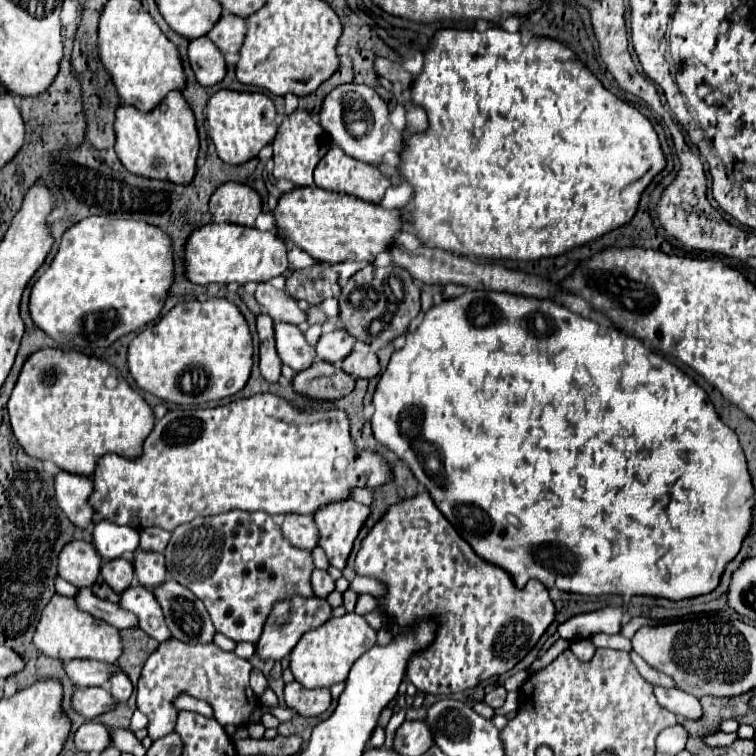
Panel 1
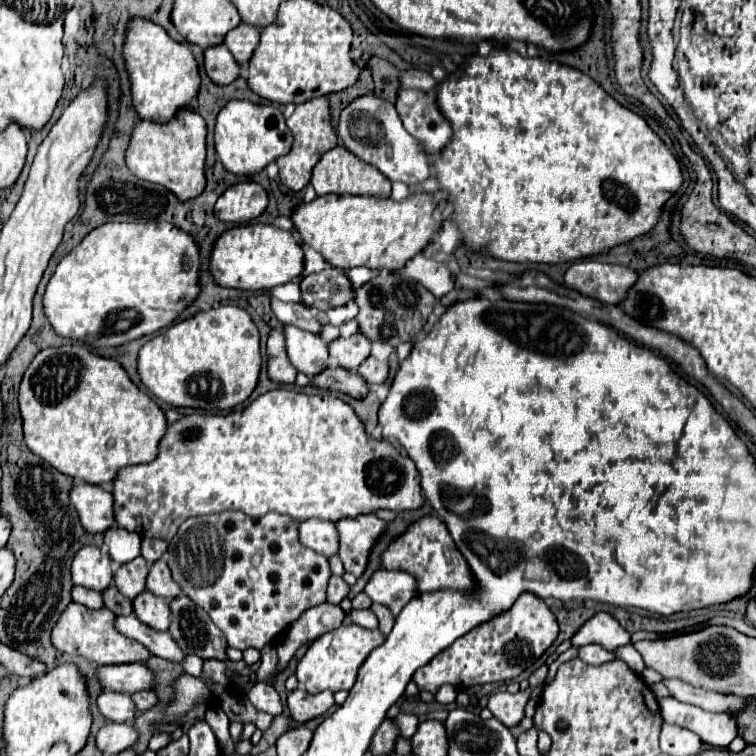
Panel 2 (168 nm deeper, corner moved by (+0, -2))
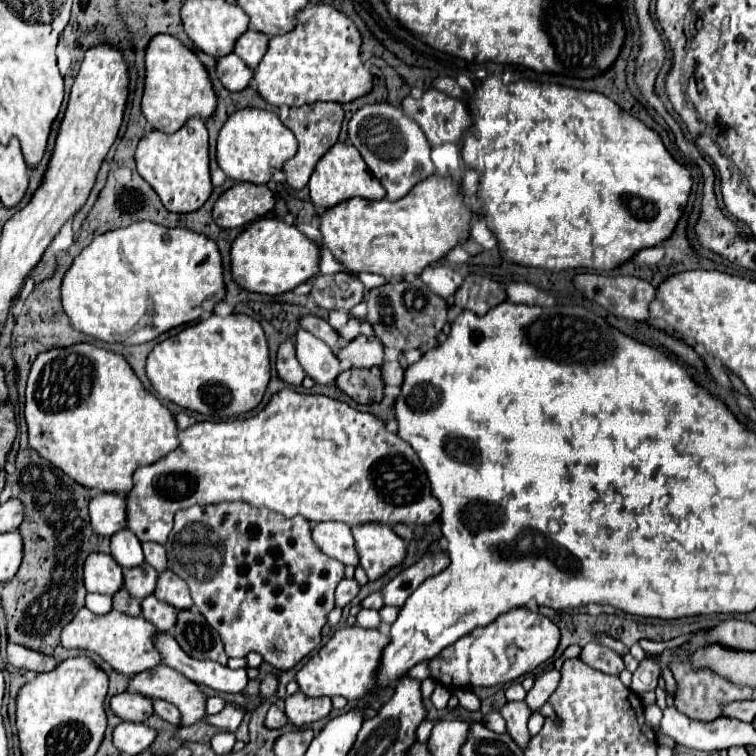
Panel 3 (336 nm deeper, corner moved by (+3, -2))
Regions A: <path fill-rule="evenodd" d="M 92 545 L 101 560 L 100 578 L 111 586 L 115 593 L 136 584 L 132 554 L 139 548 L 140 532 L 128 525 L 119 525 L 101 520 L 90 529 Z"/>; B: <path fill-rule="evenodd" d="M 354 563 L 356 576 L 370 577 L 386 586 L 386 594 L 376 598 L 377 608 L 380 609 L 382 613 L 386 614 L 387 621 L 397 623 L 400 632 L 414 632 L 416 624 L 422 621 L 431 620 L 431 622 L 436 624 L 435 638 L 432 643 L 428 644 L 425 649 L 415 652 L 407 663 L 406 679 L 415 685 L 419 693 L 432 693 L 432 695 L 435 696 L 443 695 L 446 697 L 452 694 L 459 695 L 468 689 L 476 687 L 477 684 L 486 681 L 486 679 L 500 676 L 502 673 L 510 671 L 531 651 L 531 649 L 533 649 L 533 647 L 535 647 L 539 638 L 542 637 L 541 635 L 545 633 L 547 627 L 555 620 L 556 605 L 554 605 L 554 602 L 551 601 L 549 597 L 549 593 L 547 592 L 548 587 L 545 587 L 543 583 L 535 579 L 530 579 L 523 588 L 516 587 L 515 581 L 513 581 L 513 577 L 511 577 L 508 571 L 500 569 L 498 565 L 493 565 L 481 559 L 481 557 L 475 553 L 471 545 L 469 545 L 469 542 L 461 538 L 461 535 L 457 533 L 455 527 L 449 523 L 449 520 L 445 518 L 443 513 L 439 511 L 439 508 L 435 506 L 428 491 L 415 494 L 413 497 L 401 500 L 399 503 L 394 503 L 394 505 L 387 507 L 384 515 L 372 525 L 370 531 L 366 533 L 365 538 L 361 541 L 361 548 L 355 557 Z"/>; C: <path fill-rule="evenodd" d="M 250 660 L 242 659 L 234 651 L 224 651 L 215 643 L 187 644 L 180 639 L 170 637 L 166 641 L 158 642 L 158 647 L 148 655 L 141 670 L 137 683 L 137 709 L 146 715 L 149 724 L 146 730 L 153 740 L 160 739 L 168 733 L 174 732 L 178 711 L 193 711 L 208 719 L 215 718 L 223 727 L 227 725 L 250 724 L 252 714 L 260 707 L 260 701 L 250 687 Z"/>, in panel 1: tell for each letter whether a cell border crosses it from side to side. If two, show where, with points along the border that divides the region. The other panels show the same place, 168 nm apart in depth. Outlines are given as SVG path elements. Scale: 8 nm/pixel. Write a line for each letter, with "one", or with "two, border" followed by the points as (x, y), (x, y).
A: two, border (130, 555), (124, 554), (117, 558), (103, 559), (101, 561)
B: one
C: two, border (179, 710), (171, 701), (185, 691), (204, 700), (212, 708), (214, 717)

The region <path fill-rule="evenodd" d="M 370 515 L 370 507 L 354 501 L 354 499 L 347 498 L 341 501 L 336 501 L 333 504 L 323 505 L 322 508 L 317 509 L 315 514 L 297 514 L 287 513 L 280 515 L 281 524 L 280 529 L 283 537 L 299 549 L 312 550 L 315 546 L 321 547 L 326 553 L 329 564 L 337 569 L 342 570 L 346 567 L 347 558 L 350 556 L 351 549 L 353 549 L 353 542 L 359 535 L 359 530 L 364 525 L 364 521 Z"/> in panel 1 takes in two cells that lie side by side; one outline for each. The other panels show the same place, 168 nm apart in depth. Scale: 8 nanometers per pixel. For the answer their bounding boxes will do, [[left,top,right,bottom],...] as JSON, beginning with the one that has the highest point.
[[312,498,370,570],[280,513,318,550]]

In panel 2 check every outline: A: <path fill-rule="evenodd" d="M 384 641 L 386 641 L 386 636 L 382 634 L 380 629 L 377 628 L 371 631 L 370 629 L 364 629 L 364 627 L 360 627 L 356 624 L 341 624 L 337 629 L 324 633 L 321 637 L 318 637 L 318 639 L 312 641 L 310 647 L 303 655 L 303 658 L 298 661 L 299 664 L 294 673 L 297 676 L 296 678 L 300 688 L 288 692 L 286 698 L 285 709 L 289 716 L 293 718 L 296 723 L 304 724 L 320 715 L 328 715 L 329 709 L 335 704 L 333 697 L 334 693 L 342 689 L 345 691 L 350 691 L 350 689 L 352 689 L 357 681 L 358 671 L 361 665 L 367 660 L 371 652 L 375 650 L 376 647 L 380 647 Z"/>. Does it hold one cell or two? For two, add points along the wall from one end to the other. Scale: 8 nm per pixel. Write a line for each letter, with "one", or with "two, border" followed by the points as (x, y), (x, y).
A: two, border (299, 688), (303, 688), (310, 693), (329, 689), (333, 693)

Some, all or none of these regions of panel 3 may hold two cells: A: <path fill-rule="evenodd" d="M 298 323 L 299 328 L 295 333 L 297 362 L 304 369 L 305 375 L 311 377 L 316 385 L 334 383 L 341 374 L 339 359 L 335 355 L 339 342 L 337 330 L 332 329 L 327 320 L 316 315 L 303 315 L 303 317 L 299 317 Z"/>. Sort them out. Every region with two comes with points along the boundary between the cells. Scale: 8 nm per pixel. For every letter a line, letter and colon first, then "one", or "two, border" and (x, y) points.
A: two, border (299, 328), (301, 327), (311, 332), (334, 349)

